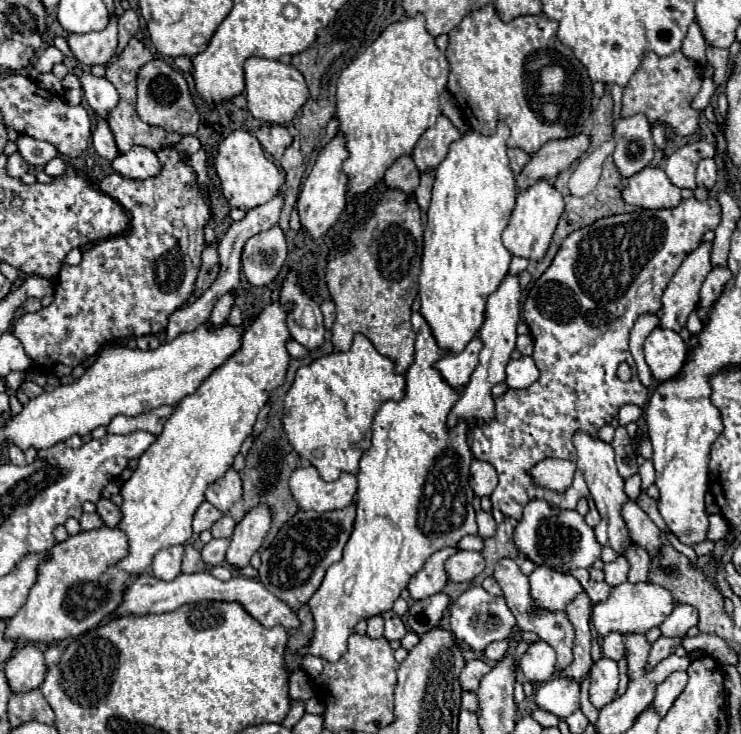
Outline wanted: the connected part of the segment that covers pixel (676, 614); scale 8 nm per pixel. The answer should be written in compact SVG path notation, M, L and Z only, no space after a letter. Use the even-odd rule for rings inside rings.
M676 604L672 614L660 624L662 636L684 636L688 632L688 628L696 626L696 610L692 610L692 606L684 606L684 604Z

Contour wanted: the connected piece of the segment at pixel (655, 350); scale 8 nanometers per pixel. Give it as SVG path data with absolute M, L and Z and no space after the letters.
M658 326L646 338L644 354L652 376L662 382L682 370L682 364L686 360L686 342L680 338L678 332Z

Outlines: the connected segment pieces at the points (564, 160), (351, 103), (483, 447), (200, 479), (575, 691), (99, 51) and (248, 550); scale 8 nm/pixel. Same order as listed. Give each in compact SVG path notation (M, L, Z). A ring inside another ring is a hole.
M576 134L570 138L560 138L560 140L550 140L546 142L524 166L520 172L516 184L518 190L526 190L540 178L554 180L562 170L566 170L576 158L580 158L590 146L590 136L588 134Z
M422 14L390 24L370 48L366 48L350 66L344 68L338 78L336 90L336 118L340 120L340 132L348 134L350 156L344 160L344 172L350 178L348 202L352 202L354 196L372 188L396 158L410 154L416 138L420 138L420 134L424 134L424 130L432 126L432 122L436 122L436 116L440 114L438 98L446 88L448 72L450 64L444 52L436 46L434 36L428 34Z
M696 198L682 200L676 208L668 210L636 210L630 214L606 216L592 226L574 230L560 246L550 268L536 280L530 288L528 298L522 306L526 324L534 338L534 362L540 370L540 378L526 390L506 390L502 396L494 398L494 418L484 424L476 424L472 430L472 454L478 460L490 462L498 472L498 486L492 492L492 506L504 516L520 520L520 510L532 498L548 498L556 506L576 508L576 502L590 496L584 474L574 472L572 484L564 492L554 492L542 488L530 476L530 468L546 458L576 460L576 450L572 446L572 434L576 430L588 430L588 434L598 434L604 424L610 424L622 404L644 406L648 400L648 390L640 384L636 374L636 364L628 348L628 334L642 314L654 314L660 310L660 296L672 280L674 272L682 260L702 242L708 230L720 224L720 204L716 198L698 202ZM626 362L632 366L632 378L628 382L618 380L616 368Z
M272 302L244 332L242 348L202 380L198 390L184 396L156 442L138 458L138 468L122 484L122 520L118 528L126 532L130 554L118 562L128 574L144 574L158 550L186 544L192 538L192 516L204 502L206 488L226 474L242 442L252 434L258 410L270 394L284 382L290 354L286 342L286 314L290 306Z
M554 676L536 690L534 700L542 710L548 710L560 718L568 718L580 708L580 682Z
M114 16L102 32L68 34L66 40L80 64L108 64L118 46L118 18Z
M258 504L244 514L244 518L236 524L234 534L230 538L230 548L226 552L226 562L230 566L248 566L250 556L262 546L266 532L272 526L270 508L266 504Z

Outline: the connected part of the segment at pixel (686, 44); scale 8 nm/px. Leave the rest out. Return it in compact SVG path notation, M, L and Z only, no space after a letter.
M694 20L690 26L688 26L688 32L686 32L686 38L682 42L682 52L688 56L688 58L694 58L696 62L704 64L706 62L706 40L704 40L704 34L698 26L698 22Z

